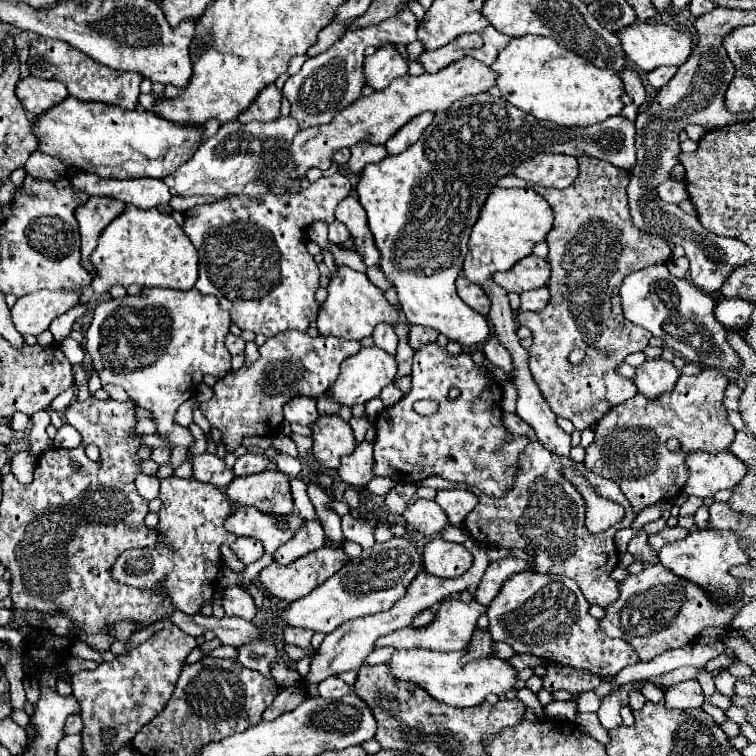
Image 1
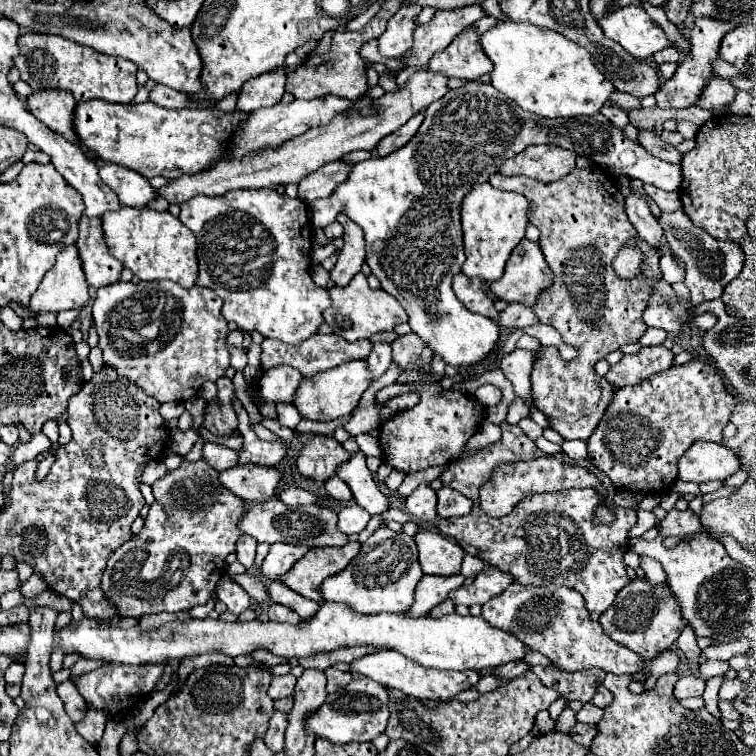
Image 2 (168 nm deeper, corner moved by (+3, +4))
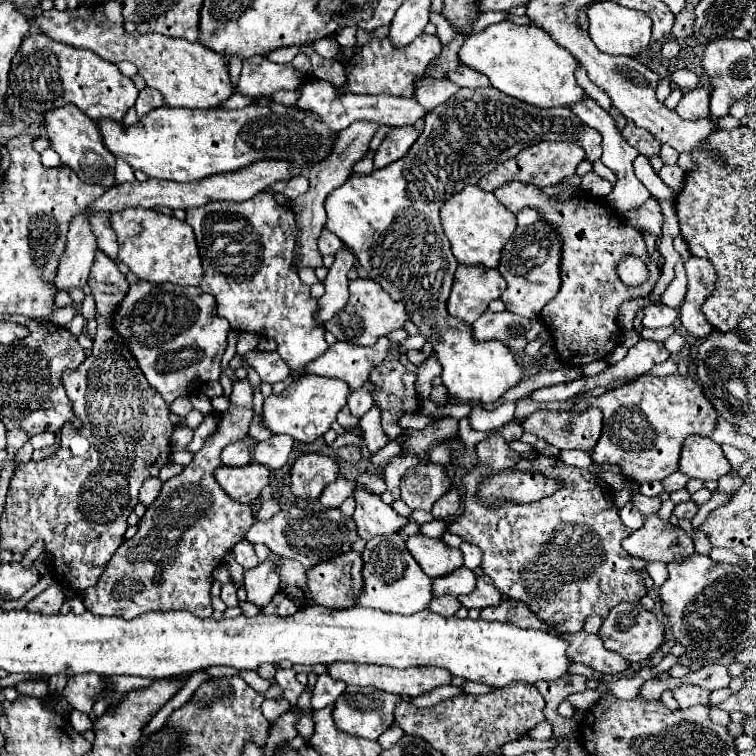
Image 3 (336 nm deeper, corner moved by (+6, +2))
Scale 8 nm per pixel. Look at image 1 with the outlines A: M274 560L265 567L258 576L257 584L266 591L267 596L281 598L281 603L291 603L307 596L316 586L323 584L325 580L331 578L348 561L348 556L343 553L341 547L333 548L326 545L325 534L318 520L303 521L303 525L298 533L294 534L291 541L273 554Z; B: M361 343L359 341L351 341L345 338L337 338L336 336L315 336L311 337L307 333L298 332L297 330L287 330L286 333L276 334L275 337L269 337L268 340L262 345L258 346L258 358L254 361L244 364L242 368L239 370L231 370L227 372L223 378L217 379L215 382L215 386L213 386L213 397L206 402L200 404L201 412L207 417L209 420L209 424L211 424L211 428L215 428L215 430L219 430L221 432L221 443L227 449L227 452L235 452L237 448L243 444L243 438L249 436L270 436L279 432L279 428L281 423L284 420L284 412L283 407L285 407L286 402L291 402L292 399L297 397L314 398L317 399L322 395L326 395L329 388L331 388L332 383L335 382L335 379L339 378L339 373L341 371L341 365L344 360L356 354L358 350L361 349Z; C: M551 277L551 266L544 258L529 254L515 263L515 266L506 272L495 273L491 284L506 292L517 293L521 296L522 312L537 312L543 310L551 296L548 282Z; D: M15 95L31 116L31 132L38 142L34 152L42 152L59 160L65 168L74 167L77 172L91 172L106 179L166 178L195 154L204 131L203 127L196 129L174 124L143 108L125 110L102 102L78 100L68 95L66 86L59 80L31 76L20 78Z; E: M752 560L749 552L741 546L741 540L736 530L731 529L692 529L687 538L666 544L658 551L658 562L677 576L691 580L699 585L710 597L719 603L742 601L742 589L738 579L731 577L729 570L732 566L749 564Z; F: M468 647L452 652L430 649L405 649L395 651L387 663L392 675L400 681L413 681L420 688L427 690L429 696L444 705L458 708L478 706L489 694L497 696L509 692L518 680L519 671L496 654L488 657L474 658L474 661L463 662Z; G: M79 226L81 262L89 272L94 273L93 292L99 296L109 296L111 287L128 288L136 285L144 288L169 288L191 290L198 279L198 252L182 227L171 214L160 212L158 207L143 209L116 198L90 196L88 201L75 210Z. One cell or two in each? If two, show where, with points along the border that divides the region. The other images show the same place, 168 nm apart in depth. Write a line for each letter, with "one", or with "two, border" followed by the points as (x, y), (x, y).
A: two, border (325, 545), (286, 564), (280, 564), (274, 560)
B: one
C: two, border (547, 285), (529, 289), (519, 294)
D: two, border (68, 95), (48, 109), (31, 117)
E: one
F: one
G: two, border (128, 205), (98, 236), (96, 245), (89, 257), (94, 272)

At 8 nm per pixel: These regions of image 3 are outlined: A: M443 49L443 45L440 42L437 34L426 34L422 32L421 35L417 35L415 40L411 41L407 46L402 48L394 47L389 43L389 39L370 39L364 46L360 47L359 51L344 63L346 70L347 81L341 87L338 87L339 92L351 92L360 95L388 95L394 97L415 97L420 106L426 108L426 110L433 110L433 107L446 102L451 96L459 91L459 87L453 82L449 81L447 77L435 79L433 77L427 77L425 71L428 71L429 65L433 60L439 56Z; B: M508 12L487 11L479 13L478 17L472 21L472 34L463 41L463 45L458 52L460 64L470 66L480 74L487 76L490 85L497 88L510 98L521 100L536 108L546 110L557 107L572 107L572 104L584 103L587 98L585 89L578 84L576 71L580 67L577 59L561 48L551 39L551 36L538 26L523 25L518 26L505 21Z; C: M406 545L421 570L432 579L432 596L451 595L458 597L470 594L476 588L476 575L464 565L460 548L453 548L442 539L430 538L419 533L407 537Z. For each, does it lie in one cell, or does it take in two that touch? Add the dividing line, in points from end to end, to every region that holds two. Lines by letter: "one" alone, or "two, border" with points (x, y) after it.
A: two, border (424, 75), (419, 75), (412, 82), (414, 96)
B: two, border (504, 20), (495, 22), (481, 31), (472, 33)
C: two, border (463, 565), (448, 574), (432, 579)

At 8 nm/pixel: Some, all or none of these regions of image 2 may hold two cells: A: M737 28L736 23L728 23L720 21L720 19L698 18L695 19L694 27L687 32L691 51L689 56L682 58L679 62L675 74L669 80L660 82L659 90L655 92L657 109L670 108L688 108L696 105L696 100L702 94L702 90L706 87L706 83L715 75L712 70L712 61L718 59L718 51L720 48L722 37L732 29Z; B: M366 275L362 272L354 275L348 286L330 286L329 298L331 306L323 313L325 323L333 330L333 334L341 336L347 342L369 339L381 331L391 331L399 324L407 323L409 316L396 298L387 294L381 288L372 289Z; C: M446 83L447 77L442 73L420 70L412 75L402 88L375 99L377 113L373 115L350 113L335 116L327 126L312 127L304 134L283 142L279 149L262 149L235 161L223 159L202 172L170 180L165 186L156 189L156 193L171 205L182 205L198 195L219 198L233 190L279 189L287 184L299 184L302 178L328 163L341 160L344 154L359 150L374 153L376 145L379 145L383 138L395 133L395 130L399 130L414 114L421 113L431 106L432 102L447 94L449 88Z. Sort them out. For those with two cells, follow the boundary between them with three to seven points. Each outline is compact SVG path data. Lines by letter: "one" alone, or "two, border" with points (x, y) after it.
A: one
B: one
C: one

